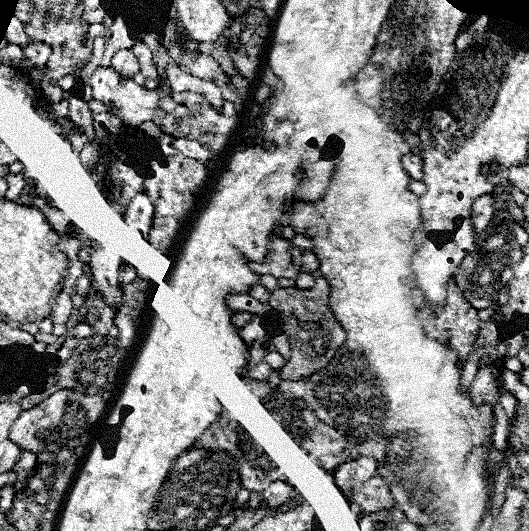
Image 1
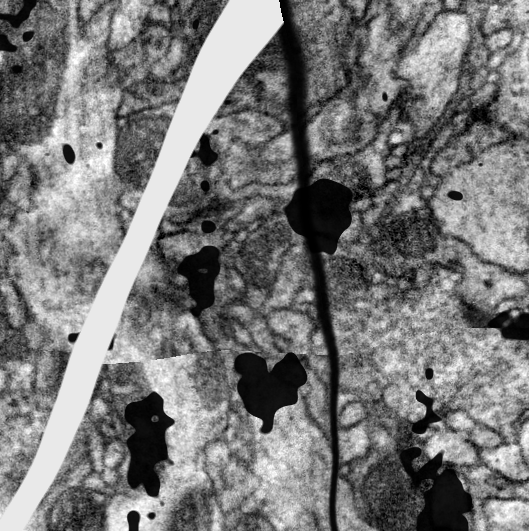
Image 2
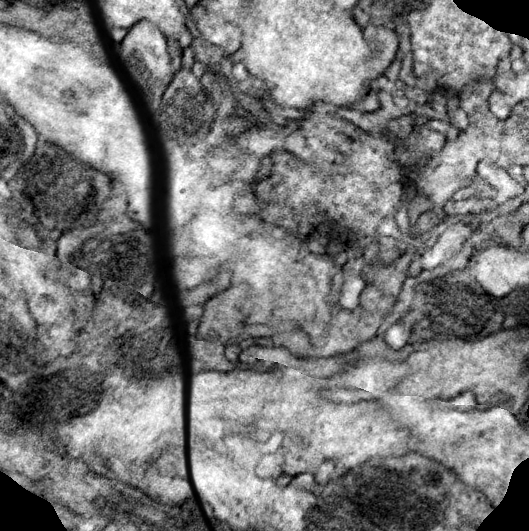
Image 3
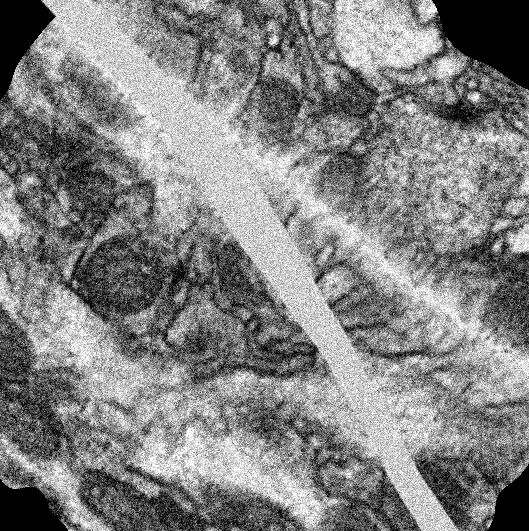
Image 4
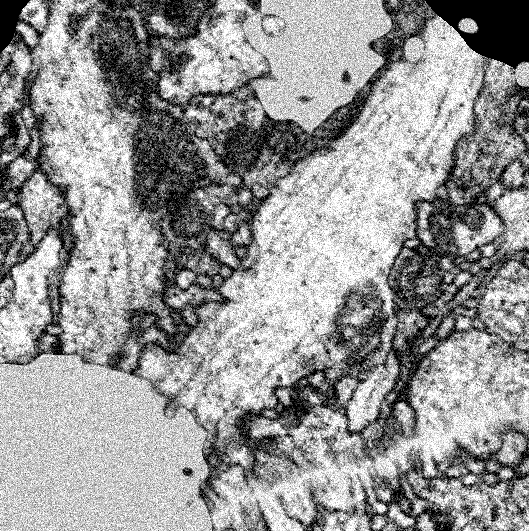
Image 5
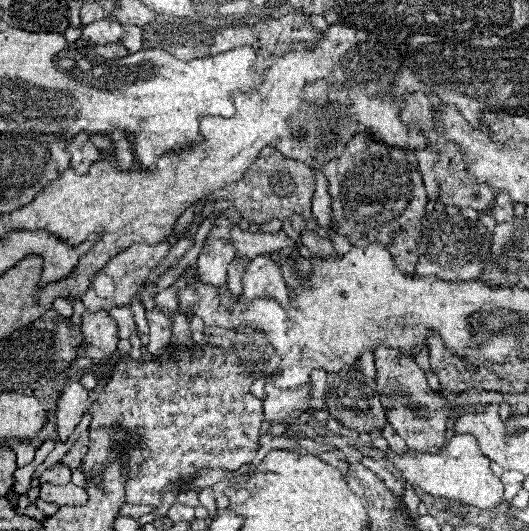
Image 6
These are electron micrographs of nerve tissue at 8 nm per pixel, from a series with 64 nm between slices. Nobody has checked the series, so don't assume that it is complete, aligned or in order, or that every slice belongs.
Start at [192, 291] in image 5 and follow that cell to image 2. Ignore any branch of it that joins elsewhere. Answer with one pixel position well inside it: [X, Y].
[297, 327]

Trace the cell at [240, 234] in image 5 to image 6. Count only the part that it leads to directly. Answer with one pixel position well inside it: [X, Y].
[251, 245]

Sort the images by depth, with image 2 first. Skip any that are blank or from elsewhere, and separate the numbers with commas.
2, 4, 6, 3, 1, 5

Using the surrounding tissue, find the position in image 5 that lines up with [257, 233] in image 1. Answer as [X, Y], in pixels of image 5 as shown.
[211, 333]

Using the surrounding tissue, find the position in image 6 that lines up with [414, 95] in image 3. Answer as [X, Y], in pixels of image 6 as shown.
[175, 524]

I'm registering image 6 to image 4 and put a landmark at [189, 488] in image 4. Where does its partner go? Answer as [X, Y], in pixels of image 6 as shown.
[196, 67]

